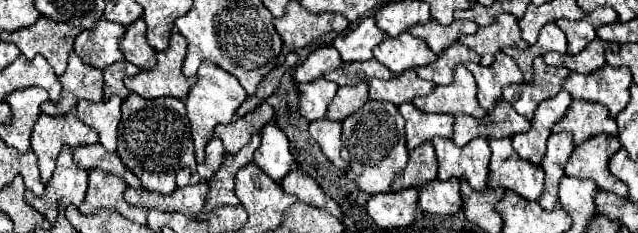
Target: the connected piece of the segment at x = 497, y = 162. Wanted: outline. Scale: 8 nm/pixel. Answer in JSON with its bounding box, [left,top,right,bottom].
[487,138,543,200]

